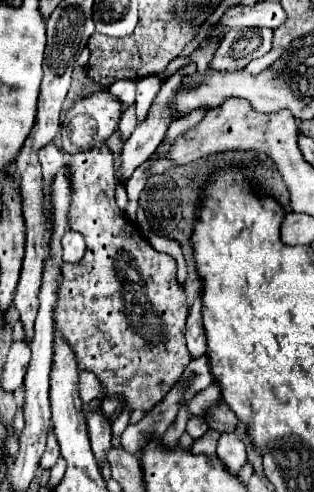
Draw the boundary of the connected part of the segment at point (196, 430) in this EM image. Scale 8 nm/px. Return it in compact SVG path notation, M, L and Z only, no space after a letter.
M192 415L186 425L186 432L192 436L194 440L200 438L208 429L209 426L207 422L201 416Z

